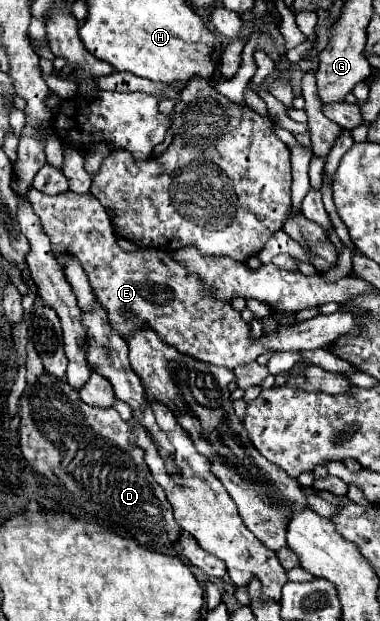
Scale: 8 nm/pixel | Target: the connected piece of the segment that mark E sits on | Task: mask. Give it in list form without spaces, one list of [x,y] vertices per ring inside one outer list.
[[[35,188],[29,190],[29,202],[33,212],[39,216],[41,228],[51,240],[53,256],[69,254],[79,260],[83,266],[93,294],[107,310],[109,324],[117,334],[129,340],[135,330],[143,330],[149,326],[157,332],[163,342],[199,358],[201,362],[209,362],[213,366],[239,366],[249,364],[257,356],[265,352],[281,352],[281,350],[317,350],[329,346],[341,334],[359,334],[359,316],[349,312],[335,314],[319,314],[311,320],[279,326],[271,334],[261,334],[257,340],[251,338],[251,326],[241,318],[237,310],[229,302],[219,302],[201,286],[201,278],[197,274],[189,274],[179,262],[171,258],[165,250],[137,250],[125,252],[113,238],[111,220],[101,206],[101,202],[93,194],[77,194],[63,192],[57,196],[45,196]]]

